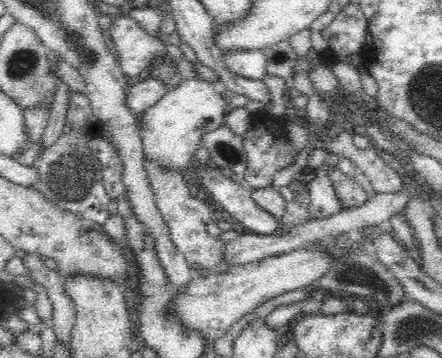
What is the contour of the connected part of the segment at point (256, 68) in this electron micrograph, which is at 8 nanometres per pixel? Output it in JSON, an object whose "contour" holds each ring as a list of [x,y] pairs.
{"contour":[[[241,49],[239,52],[227,53],[224,57],[225,65],[235,75],[253,81],[263,80],[267,75],[267,60],[262,51]]]}

